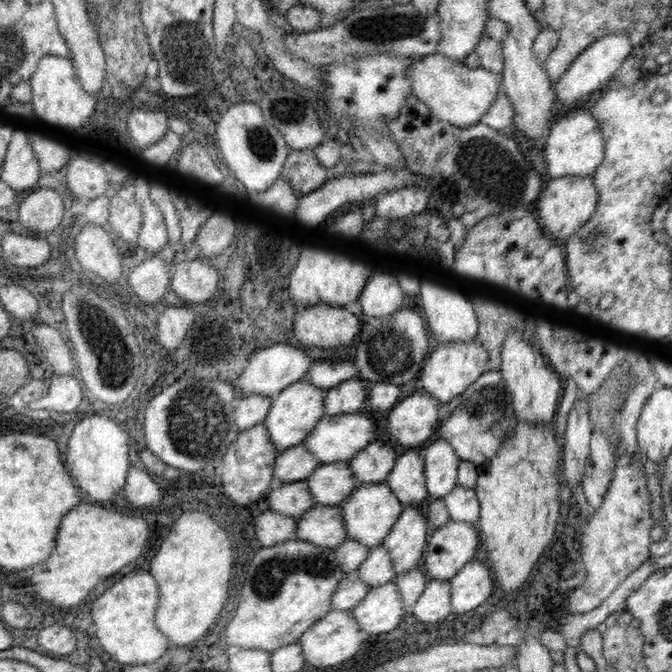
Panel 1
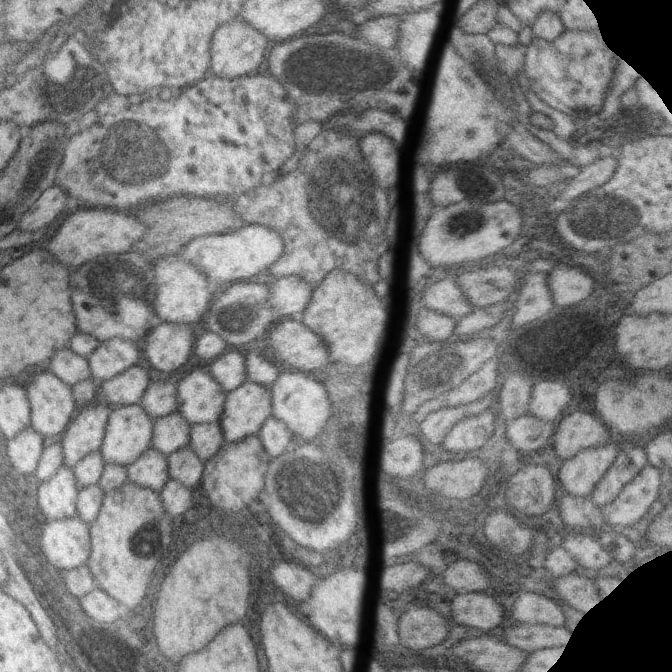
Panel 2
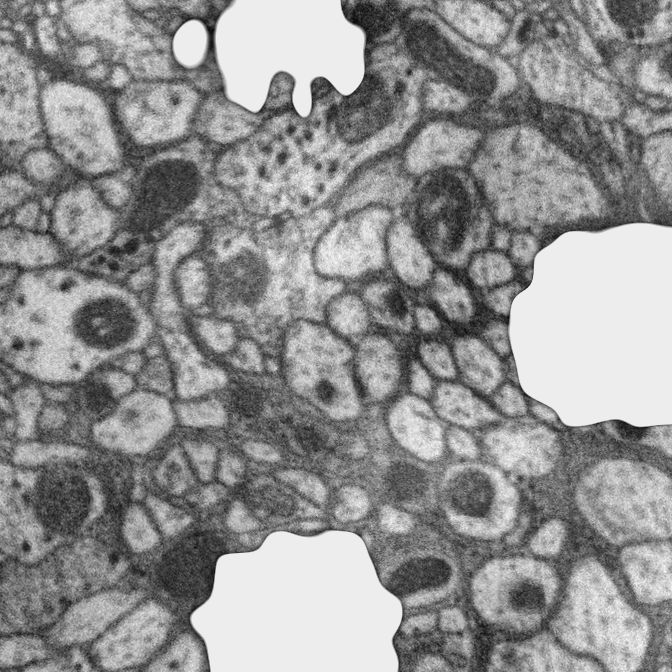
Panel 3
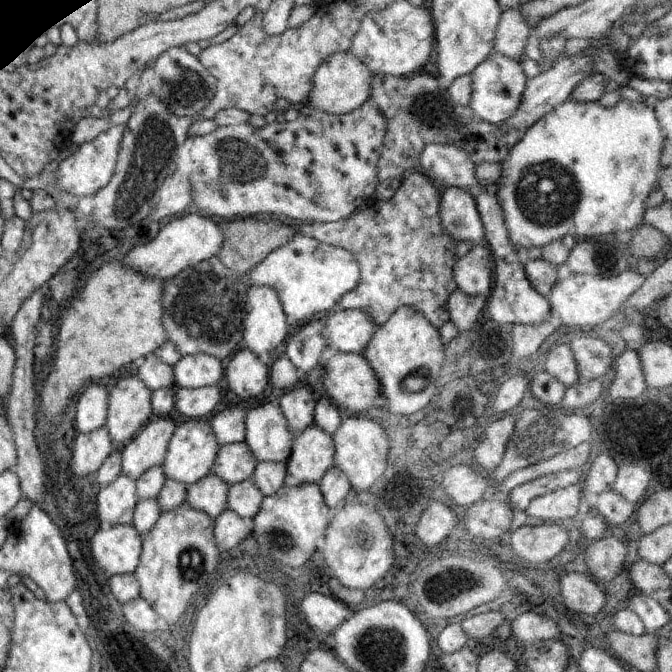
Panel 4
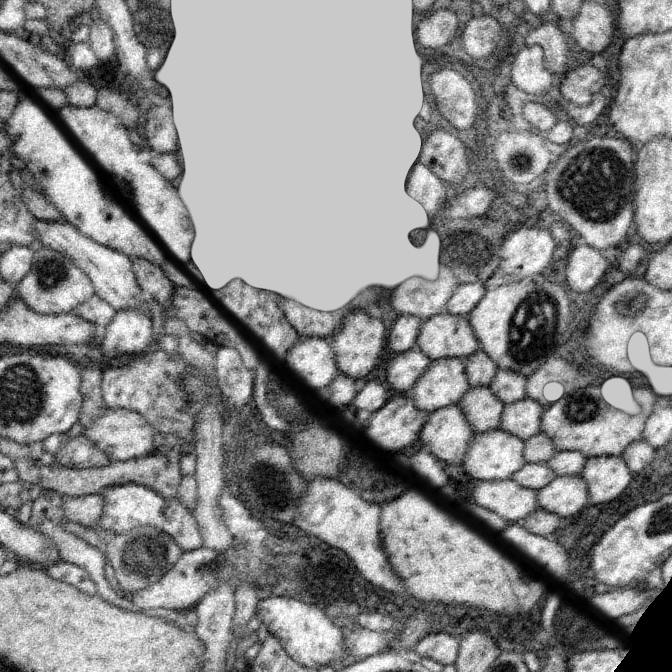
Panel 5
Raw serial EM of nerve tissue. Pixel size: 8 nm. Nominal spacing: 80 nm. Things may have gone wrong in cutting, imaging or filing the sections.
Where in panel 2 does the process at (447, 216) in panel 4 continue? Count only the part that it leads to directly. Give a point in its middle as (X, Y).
(385, 162)

